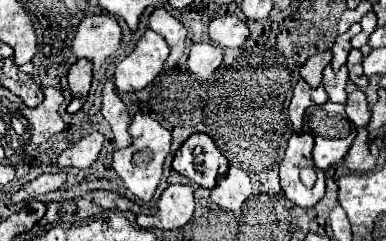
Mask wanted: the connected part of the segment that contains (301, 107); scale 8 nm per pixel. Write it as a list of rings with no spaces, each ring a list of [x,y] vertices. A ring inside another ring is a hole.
[[[299,80],[295,90],[293,90],[293,100],[289,104],[289,120],[293,124],[293,130],[301,134],[303,130],[303,112],[313,106],[313,104],[323,104],[327,102],[327,92],[323,86],[311,88],[305,80]]]

